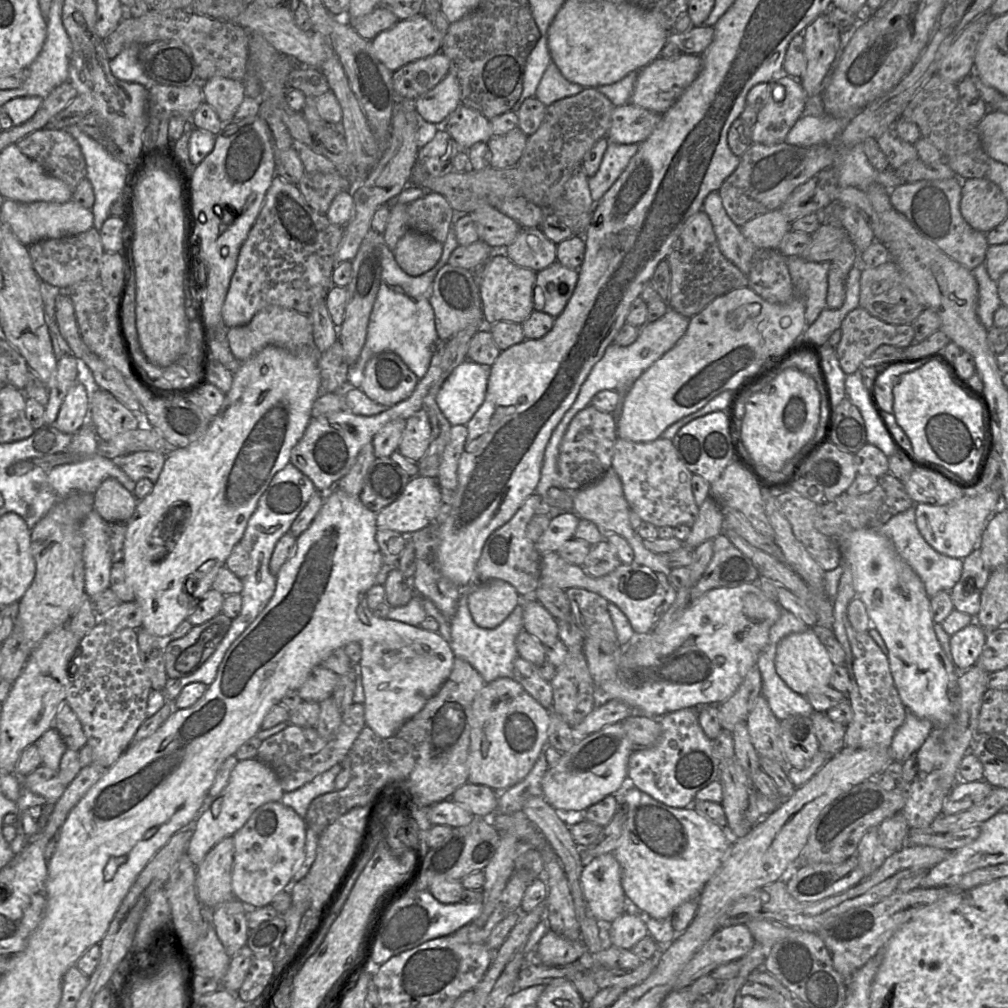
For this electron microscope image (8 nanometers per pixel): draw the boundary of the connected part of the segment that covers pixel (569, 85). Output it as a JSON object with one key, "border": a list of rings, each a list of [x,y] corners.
{"border":[[[553,62],[547,67],[536,89],[535,97],[546,107],[555,101],[574,96],[585,88],[567,80]]]}

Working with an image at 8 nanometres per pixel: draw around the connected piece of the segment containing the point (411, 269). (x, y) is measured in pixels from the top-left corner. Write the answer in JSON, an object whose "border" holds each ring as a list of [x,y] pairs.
{"border":[[[408,229],[392,252],[399,267],[409,276],[415,277],[432,269],[439,261],[442,250],[442,243]]]}

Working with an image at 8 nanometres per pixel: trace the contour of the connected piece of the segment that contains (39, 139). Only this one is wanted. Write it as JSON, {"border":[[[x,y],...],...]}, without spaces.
{"border":[[[44,128],[29,134],[15,145],[21,153],[38,162],[47,173],[66,183],[72,190],[86,178],[86,163],[80,146],[65,130]]]}

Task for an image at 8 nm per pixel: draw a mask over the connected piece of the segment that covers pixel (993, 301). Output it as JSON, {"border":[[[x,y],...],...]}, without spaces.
{"border":[[[985,260],[972,271],[978,285],[977,316],[983,326],[993,327],[995,311],[1002,305],[997,292],[997,282],[992,280],[985,266]]]}

